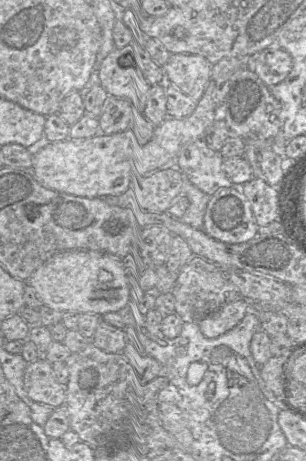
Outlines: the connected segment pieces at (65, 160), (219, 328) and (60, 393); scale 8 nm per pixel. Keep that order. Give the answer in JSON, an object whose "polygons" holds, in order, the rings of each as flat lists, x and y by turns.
{"polygons":[[[209,80,198,100,194,112,185,118,168,117,155,127,153,137,145,145,140,145,132,129,116,133,102,134,85,139,66,139,46,144,34,151,32,171,45,188,59,193,82,198,103,198,119,196,131,185,132,175,152,175,166,169,176,168,176,160,188,144,202,139,206,129,219,118,219,108,213,99,214,82]],[[239,298,223,305,197,324,205,337,215,338,237,325,248,311,254,311,253,304]],[[44,358,27,364,23,385,27,397,33,402,52,408,65,403,66,386,58,382,52,363]]]}

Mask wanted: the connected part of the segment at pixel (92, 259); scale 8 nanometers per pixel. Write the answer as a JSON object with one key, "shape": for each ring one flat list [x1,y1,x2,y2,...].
{"shape":[[72,250,58,253,26,281,37,301,60,312,104,315,117,312,131,301,131,287,123,258,105,252]]}

